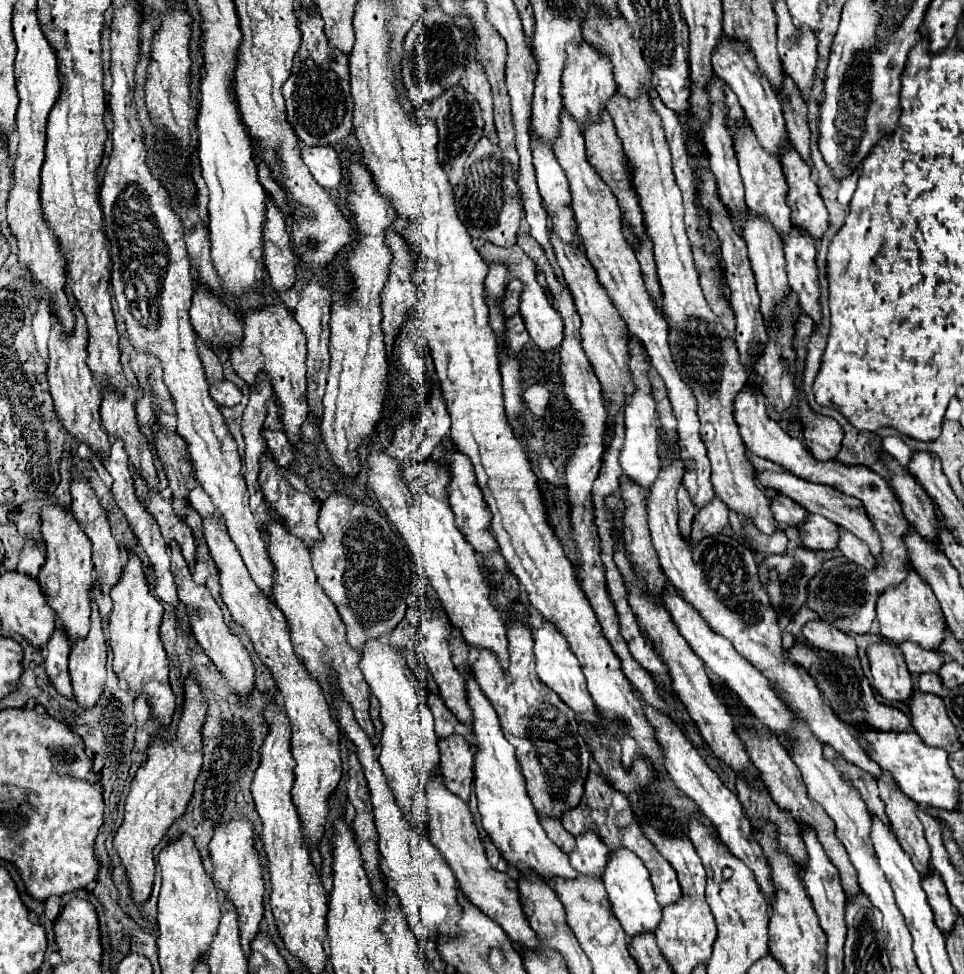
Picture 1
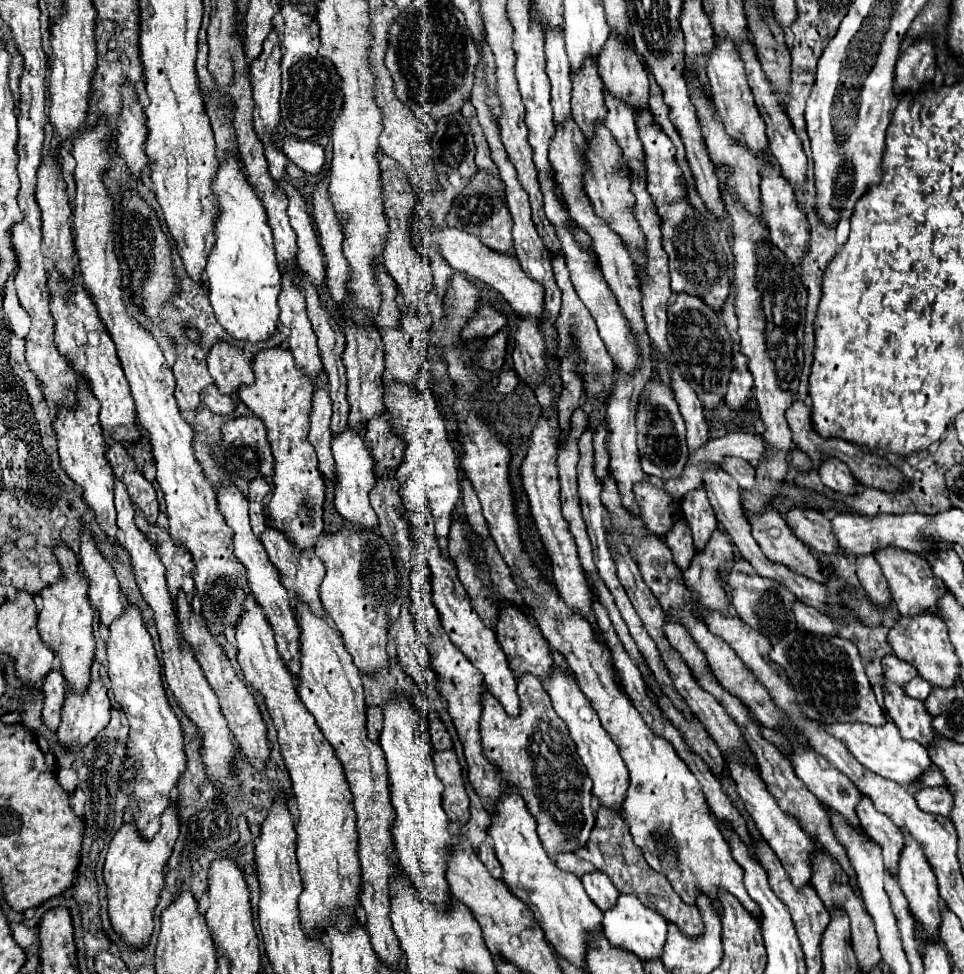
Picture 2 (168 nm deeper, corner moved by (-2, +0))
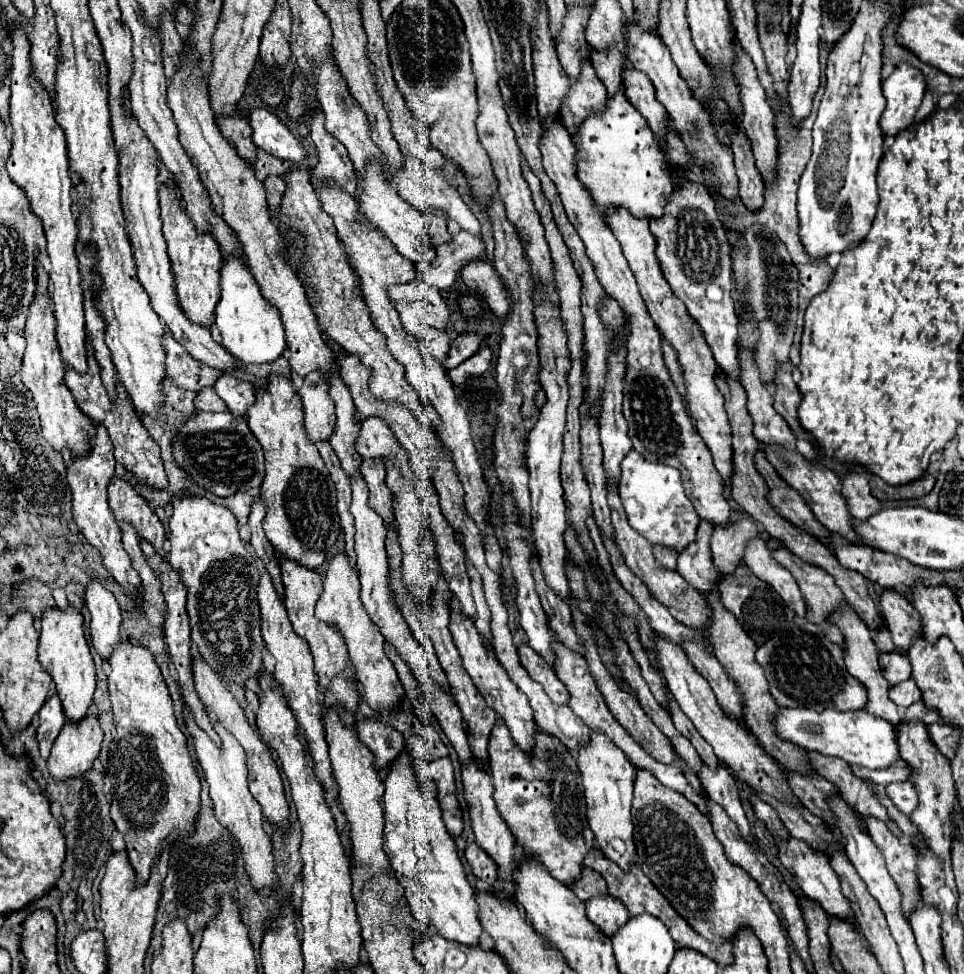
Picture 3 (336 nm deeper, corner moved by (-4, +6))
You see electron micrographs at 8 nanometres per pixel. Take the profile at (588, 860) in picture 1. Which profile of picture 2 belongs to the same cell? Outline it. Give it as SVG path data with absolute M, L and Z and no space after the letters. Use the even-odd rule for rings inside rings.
M594 870L582 876L582 884L586 888L586 894L590 896L590 900L604 912L608 908L612 908L612 904L616 904L616 896L618 890L612 884L612 880L602 872L602 870Z

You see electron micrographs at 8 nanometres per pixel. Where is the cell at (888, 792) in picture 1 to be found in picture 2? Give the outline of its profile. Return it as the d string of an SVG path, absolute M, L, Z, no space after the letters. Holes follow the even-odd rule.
M902 828L902 834L904 834L904 848L902 848L902 854L900 854L900 866L898 866L898 884L910 904L910 910L912 914L916 916L916 920L920 920L926 928L926 932L938 940L938 924L940 924L940 906L942 906L942 900L940 900L940 894L938 894L938 884L936 884L936 874L932 872L932 866L928 864L926 860L926 854L924 854L924 848L916 842L916 838L912 834L908 834L904 828Z

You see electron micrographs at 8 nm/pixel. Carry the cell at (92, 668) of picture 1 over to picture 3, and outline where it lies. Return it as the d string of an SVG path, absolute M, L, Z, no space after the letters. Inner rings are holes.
M86 716L78 726L70 726L70 722L66 722L48 758L50 776L56 782L82 778L92 770L92 764L98 758L102 738L104 734L98 718Z

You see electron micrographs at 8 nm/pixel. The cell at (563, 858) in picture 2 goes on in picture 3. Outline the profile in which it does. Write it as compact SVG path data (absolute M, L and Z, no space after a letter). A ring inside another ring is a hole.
M588 868L582 870L582 878L572 886L572 890L582 902L588 902L594 896L608 894L608 888L606 888L606 882L602 880L602 876L596 874L594 870L588 870Z

